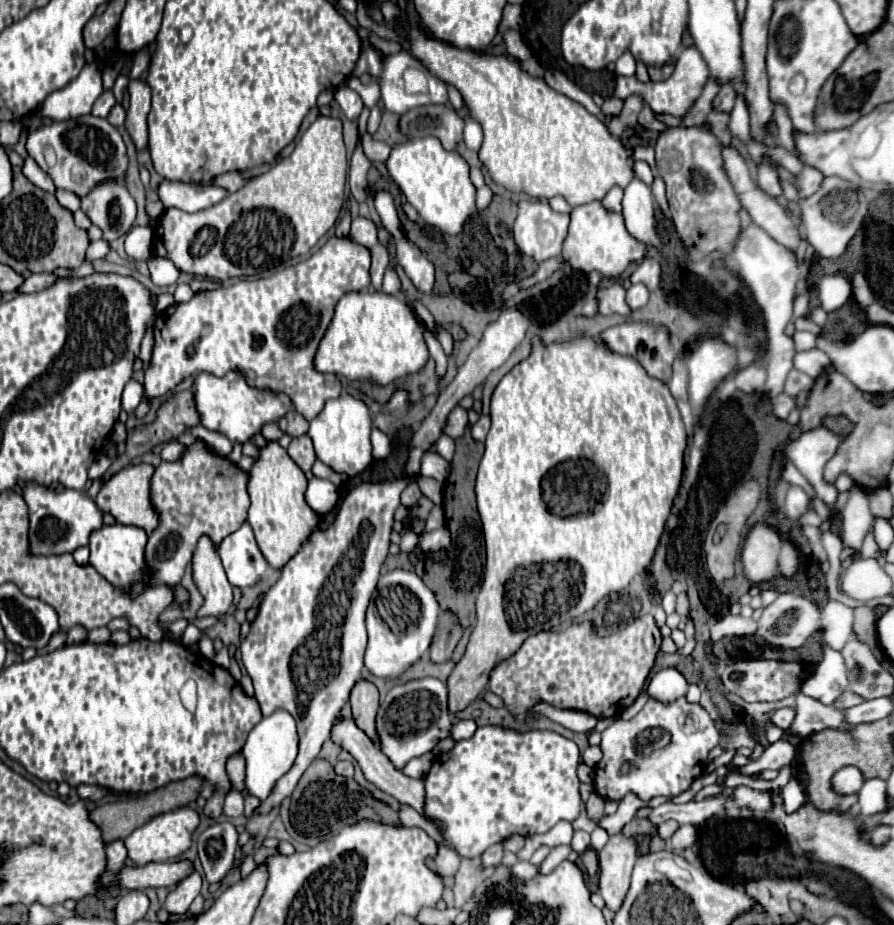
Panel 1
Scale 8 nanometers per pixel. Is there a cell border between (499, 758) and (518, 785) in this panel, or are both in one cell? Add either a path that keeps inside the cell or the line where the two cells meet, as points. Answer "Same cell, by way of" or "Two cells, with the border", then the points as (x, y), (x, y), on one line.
Same cell, by way of (521, 764)

